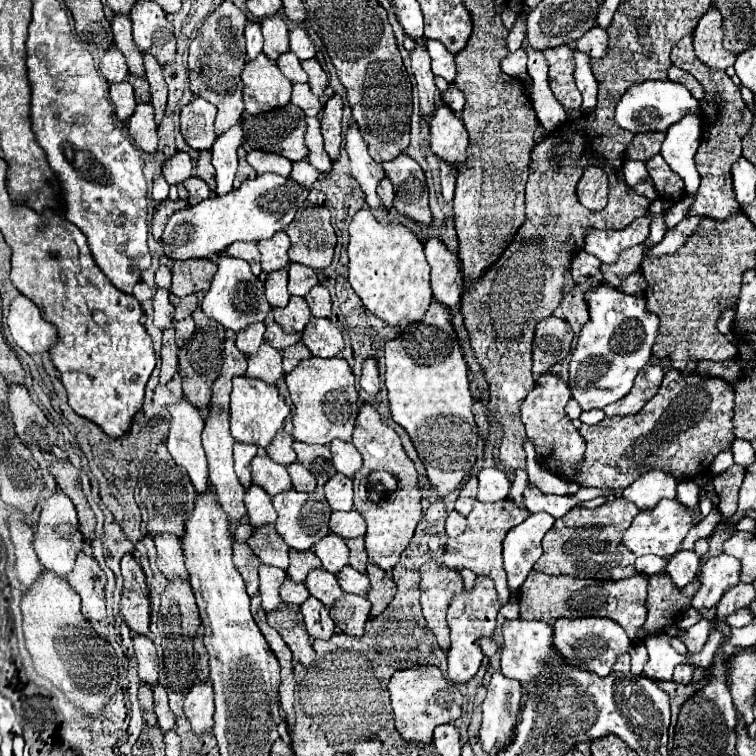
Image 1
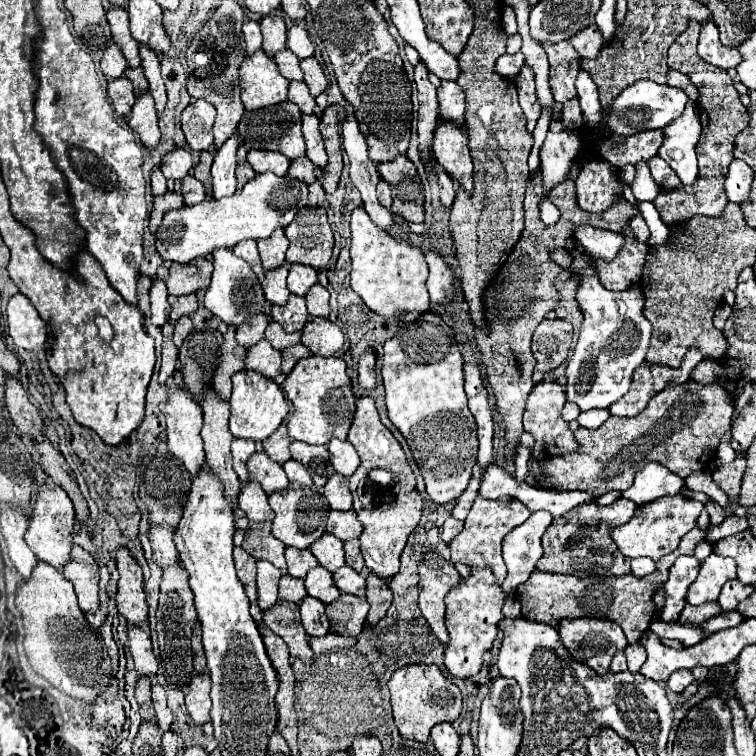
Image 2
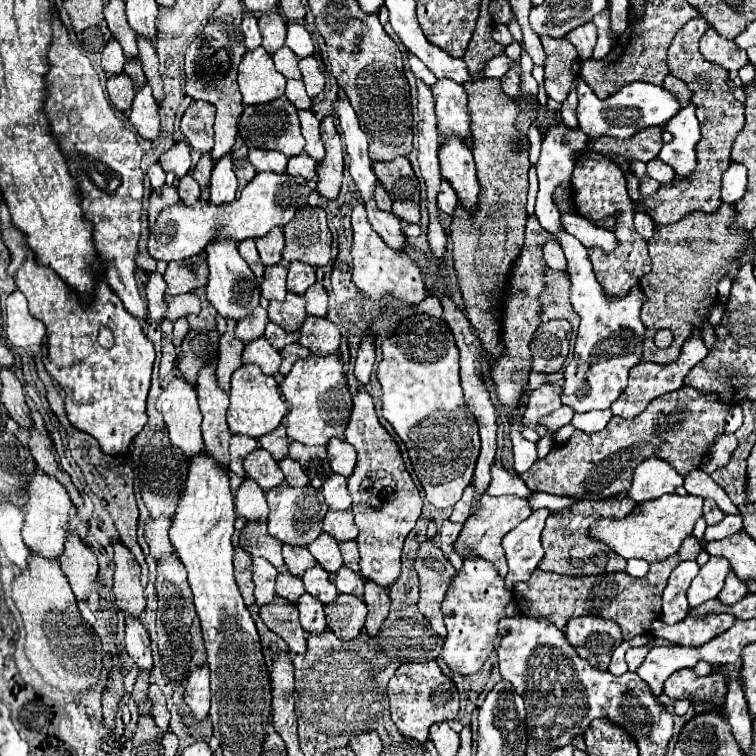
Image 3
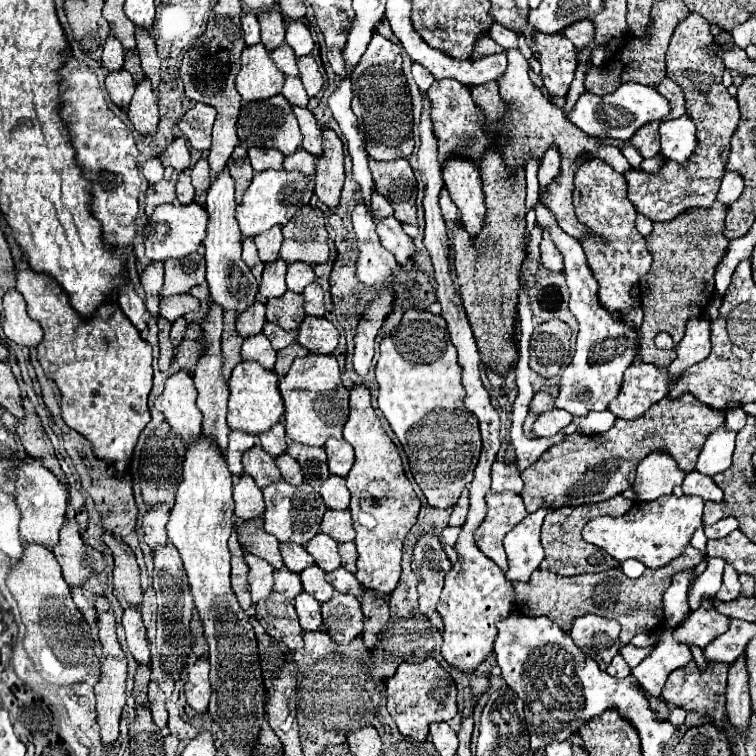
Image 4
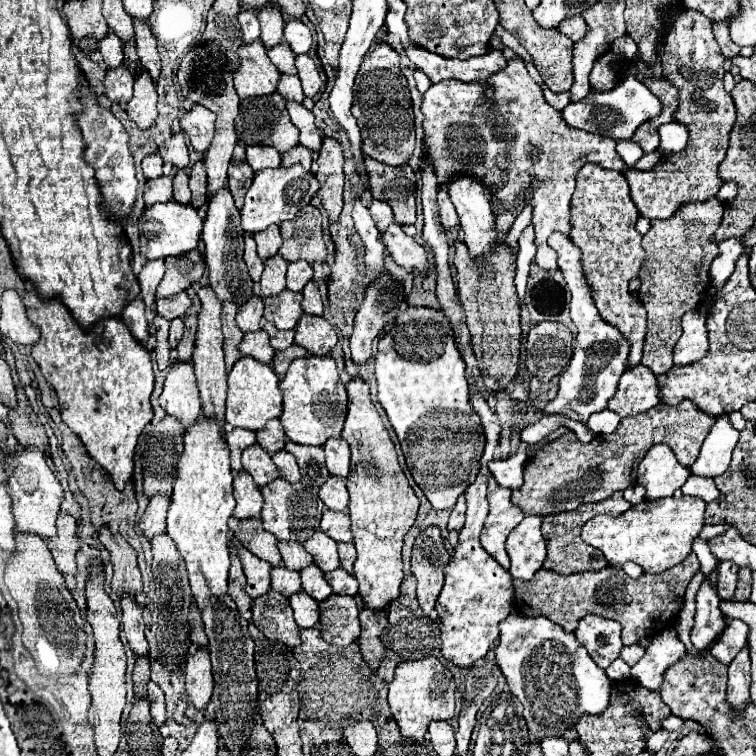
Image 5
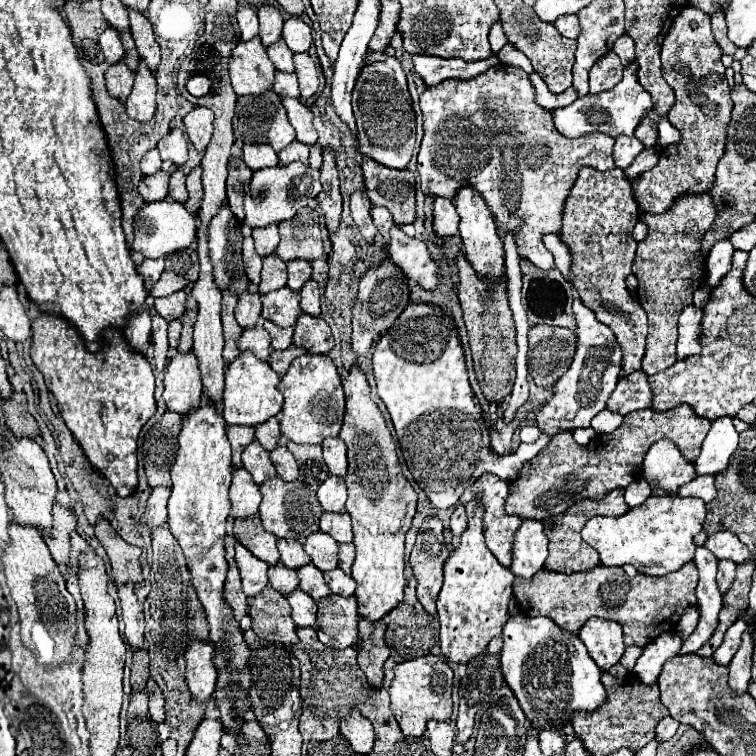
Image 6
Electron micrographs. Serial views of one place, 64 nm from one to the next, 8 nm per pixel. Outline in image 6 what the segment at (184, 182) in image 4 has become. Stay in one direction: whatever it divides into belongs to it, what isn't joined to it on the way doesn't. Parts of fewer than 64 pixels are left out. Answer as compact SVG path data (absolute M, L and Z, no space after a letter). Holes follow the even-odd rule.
M174 170L172 176L170 176L170 198L176 200L176 202L182 202L188 198L188 192L186 192L186 184L184 184L186 176L182 170Z

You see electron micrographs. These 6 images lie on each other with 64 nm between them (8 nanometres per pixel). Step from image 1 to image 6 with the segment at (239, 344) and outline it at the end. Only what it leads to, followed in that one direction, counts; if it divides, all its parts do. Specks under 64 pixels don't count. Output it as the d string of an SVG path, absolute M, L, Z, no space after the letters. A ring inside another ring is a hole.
M244 292L238 300L236 306L236 320L238 324L246 330L246 328L254 328L260 320L260 312L262 312L262 302L260 302L260 294L250 294Z

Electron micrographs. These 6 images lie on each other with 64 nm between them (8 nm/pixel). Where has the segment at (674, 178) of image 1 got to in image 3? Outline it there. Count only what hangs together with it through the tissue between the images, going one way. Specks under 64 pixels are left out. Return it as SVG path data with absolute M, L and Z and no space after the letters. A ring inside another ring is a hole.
M660 158L650 160L650 162L646 164L646 170L648 170L648 176L652 176L654 180L658 180L660 184L670 184L672 178L676 176L674 170L672 170L666 162L662 162Z

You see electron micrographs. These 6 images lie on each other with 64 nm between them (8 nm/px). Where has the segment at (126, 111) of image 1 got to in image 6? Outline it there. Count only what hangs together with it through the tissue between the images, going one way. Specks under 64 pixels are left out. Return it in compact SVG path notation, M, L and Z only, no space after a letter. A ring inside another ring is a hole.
M124 62L112 64L106 70L106 88L112 98L124 102L132 92L132 84L134 84L134 74L128 70Z

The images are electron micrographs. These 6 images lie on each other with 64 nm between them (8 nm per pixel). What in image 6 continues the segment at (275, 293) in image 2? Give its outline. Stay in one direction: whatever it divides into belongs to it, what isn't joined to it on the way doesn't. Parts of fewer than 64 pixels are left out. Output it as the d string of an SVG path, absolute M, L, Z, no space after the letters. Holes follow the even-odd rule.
M276 254L264 258L262 266L262 282L260 282L260 294L268 294L274 290L280 290L286 286L286 262L280 260Z

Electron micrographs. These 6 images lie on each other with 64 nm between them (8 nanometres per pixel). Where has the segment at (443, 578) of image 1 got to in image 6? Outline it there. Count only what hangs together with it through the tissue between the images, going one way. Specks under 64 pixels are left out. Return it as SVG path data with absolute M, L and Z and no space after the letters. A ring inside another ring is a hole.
M426 518L410 554L410 566L418 580L418 600L432 616L436 614L436 598L442 588L442 566L450 556L442 530L438 518Z

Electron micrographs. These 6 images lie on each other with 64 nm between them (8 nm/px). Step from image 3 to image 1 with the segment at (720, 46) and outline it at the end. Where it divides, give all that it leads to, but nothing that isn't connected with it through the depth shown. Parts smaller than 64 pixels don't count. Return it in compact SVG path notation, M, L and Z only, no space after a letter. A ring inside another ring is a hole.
M712 4L694 30L694 52L696 58L708 68L726 70L736 62L736 54L724 50L720 42L720 26L722 26L720 10Z

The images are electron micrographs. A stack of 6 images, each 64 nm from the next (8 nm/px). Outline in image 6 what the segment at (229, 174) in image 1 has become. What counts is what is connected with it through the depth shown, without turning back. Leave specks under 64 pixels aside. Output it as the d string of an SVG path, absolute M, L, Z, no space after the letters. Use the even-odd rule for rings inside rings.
M228 202L220 204L208 224L208 248L214 266L214 282L220 292L242 296L250 280L246 278L242 262L242 228Z

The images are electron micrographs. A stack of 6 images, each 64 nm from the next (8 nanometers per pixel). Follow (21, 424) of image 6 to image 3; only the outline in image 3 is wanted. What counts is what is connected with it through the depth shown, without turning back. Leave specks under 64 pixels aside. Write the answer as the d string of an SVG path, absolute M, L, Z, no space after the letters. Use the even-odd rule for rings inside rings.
M34 426L30 430L30 442L28 442L28 446L30 446L30 452L32 452L38 468L42 472L46 472L48 476L54 476L66 488L66 492L70 494L70 500L72 500L72 504L76 508L84 506L84 500L82 500L80 492L76 490L76 486L72 484L70 474L60 466L60 456L58 456L58 452L54 448L52 438L44 430L40 430L40 428Z

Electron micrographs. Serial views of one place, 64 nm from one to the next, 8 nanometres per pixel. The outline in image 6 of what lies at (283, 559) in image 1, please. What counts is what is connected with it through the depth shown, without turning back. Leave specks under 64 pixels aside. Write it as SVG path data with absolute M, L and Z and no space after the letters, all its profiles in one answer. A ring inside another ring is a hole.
M258 516L236 520L234 522L234 536L256 558L260 558L260 560L264 560L268 564L280 562L280 552L276 548L276 540L278 538L262 528Z

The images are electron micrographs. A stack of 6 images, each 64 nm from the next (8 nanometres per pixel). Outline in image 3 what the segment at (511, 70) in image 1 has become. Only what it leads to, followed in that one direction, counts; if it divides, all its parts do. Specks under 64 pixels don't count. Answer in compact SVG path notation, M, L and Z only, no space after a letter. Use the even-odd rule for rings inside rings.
M500 54L500 56L492 58L490 64L486 64L484 76L490 76L490 78L502 78L502 76L508 72L510 66L512 66L512 62L508 60L508 56L506 56L506 54Z

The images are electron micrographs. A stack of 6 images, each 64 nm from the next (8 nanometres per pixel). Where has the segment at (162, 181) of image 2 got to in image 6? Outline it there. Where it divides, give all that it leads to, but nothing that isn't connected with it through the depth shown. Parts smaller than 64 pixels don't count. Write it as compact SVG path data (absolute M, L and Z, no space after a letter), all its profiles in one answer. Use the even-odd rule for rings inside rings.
M156 148L150 150L150 152L140 160L140 168L142 168L144 176L152 176L152 174L156 174L156 172L160 170L160 166L162 166L162 160L160 160L160 154L158 154Z

